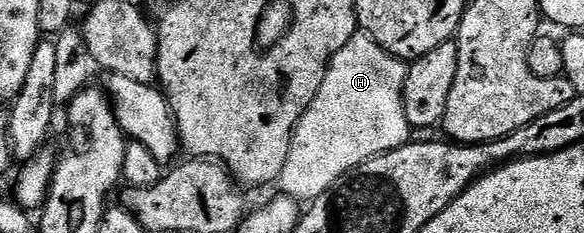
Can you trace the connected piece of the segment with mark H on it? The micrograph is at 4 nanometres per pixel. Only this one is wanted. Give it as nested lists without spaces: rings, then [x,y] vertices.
[[[360,31],[351,39],[347,39],[346,45],[331,59],[327,75],[323,75],[319,95],[315,95],[311,107],[307,107],[307,111],[295,127],[287,151],[287,163],[283,163],[283,171],[279,178],[280,192],[286,197],[293,197],[298,203],[312,203],[318,197],[326,196],[338,181],[364,161],[406,144],[410,140],[409,133],[411,134],[409,120],[403,111],[406,79],[406,62],[383,51],[383,47],[375,43],[375,39]]]

